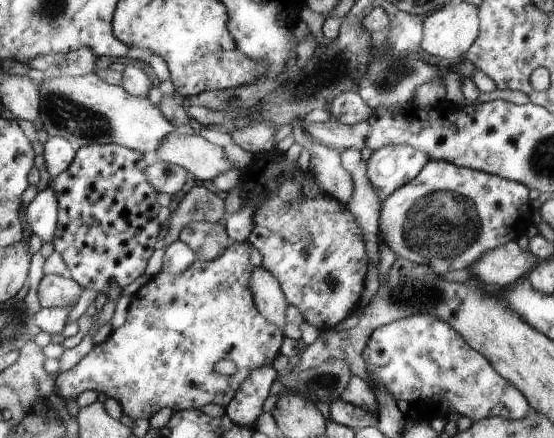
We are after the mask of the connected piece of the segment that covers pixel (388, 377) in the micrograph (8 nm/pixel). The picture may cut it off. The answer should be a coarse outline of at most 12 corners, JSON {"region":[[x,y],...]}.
{"region":[[443,319],[378,327],[368,371],[418,417],[527,417],[530,403]]}

